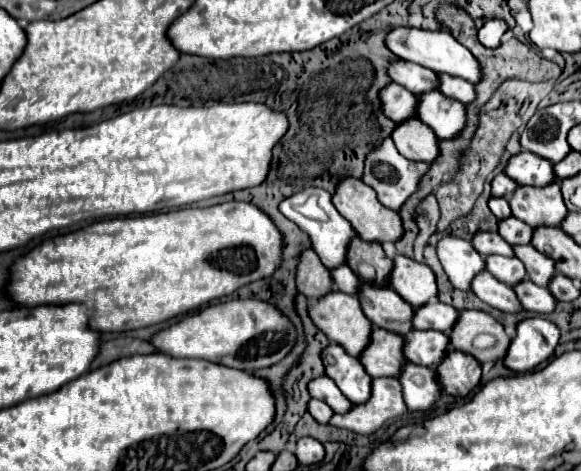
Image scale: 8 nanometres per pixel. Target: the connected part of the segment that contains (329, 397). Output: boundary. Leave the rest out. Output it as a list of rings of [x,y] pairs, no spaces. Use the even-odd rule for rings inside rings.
[[[322,375],[322,377],[316,377],[314,381],[310,381],[308,391],[314,399],[328,403],[334,409],[334,413],[344,415],[354,407],[354,403],[344,397],[344,393],[338,389],[338,385],[334,381],[330,381],[328,375]]]

